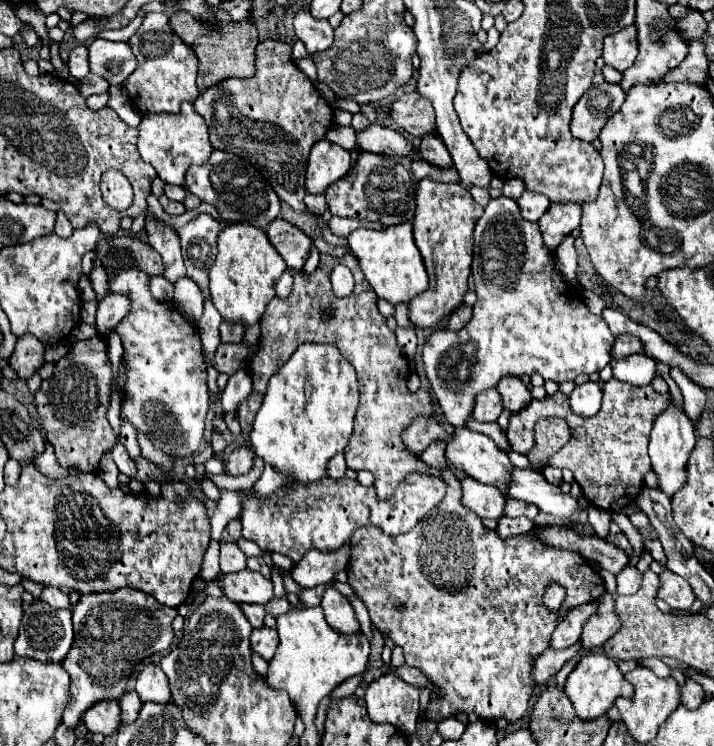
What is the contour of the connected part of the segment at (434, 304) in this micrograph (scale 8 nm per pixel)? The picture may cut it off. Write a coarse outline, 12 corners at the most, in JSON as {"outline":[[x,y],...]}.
{"outline":[[422,179],[414,239],[430,285],[410,321],[436,327],[468,291],[482,215],[460,183]]}

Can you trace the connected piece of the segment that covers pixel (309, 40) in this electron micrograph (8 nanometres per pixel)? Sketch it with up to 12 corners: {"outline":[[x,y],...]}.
{"outline":[[308,7],[296,11],[294,31],[310,53],[332,45],[334,29],[314,19]]}

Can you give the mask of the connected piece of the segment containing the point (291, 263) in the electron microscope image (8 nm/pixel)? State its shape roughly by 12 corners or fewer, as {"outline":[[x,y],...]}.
{"outline":[[284,219],[266,235],[286,265],[302,271],[312,239]]}

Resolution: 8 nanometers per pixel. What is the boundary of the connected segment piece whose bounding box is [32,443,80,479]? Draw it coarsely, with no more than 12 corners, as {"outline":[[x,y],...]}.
{"outline":[[46,443],[40,455],[32,459],[42,475],[60,479],[80,475],[78,471],[64,471],[58,465],[54,447]]}

